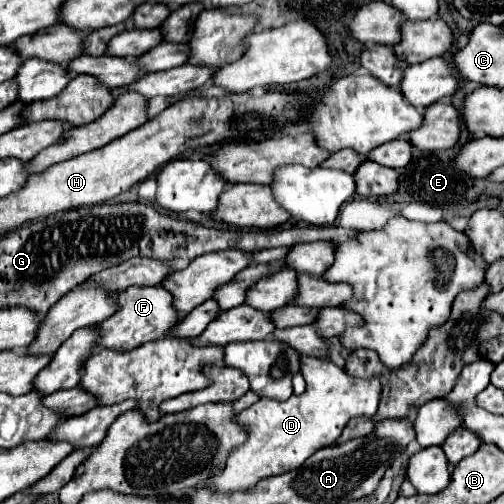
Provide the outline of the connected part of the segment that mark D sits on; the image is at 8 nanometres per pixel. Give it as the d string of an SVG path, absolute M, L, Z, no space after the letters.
M302 357L306 391L286 401L262 397L252 407L236 415L236 421L248 427L248 439L234 449L222 473L210 479L214 491L238 491L254 487L260 479L282 475L304 463L316 449L334 443L352 417L374 417L380 403L380 377L358 379L334 365L330 359Z

